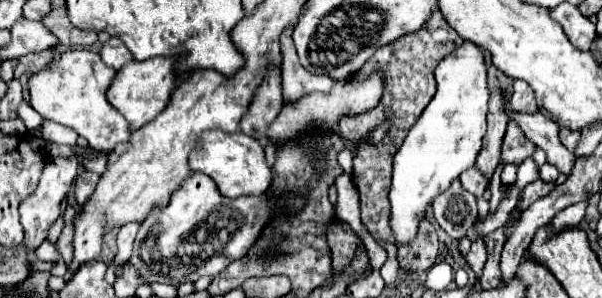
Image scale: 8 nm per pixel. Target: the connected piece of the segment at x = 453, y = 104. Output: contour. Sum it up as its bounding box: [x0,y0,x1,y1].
[390,42,488,242]

